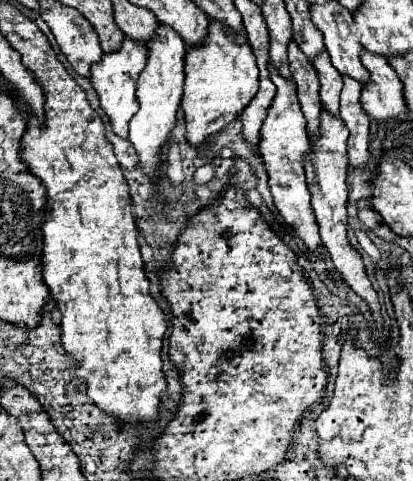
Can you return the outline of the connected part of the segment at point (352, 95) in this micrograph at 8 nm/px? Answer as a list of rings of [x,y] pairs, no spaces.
[[[344,77],[344,89],[340,95],[340,117],[350,131],[348,157],[352,167],[364,167],[370,161],[370,117],[366,117],[362,109],[360,93],[362,85],[358,85],[358,81],[350,81],[350,77]]]

